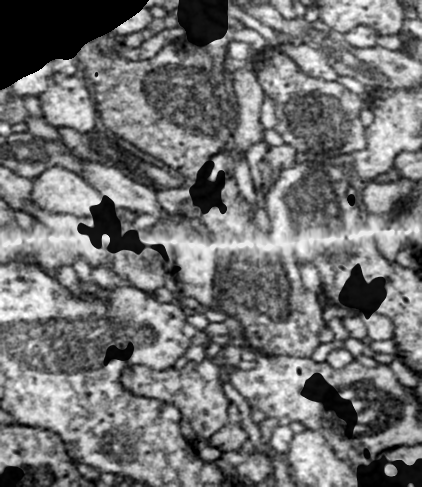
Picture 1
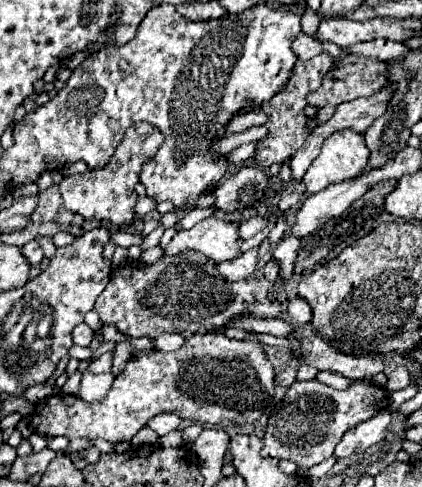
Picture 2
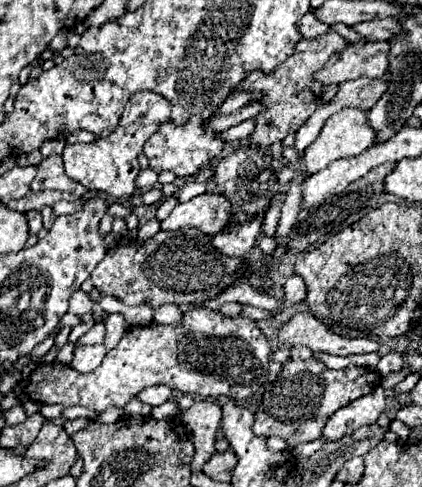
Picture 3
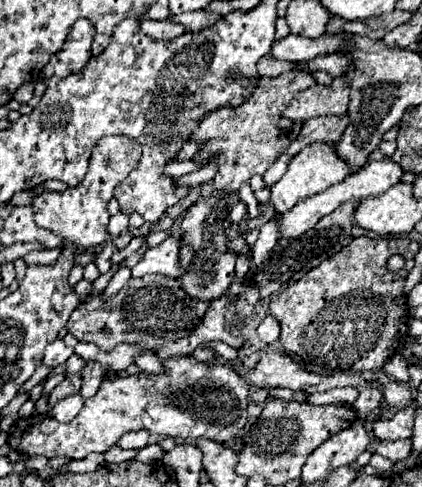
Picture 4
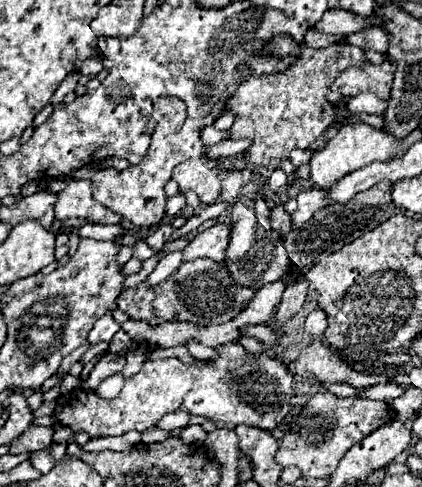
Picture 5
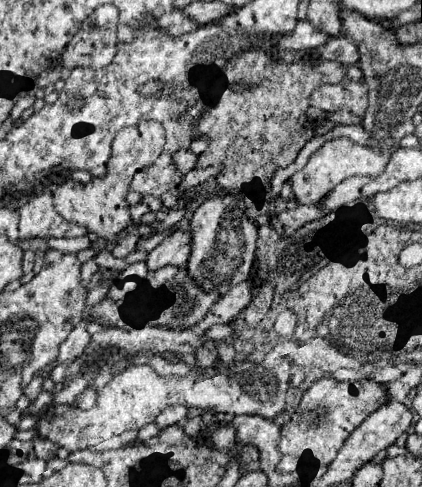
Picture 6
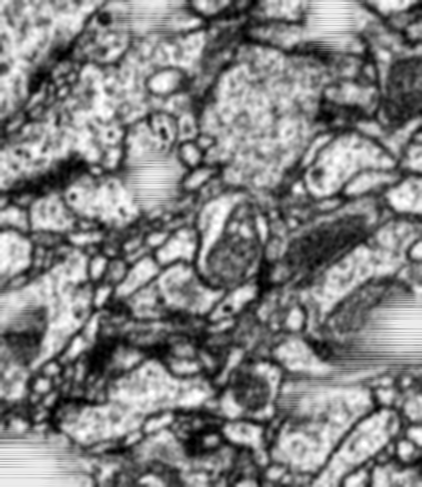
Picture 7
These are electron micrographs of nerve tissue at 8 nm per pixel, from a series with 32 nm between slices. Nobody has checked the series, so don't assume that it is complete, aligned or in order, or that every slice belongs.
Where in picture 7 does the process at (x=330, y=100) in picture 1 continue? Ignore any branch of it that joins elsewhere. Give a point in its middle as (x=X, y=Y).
(x=324, y=414)

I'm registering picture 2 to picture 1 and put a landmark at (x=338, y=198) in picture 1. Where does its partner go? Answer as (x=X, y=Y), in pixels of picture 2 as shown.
(x=225, y=409)

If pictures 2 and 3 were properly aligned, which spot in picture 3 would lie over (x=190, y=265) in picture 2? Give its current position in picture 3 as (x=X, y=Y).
(x=188, y=238)

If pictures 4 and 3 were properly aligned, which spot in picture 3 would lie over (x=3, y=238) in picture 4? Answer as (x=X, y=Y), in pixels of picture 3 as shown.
(x=33, y=186)

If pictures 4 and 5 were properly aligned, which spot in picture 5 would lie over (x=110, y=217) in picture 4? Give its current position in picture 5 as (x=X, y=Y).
(x=167, y=197)

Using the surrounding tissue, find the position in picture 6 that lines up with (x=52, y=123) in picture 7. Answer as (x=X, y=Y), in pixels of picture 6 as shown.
(x=41, y=129)

